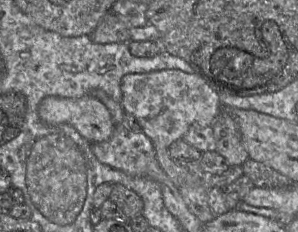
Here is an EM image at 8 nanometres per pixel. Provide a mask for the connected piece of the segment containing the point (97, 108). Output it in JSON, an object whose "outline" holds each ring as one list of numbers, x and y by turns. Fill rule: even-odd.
{"outline":[[91,95,77,99,47,96,40,102,38,113,50,126,71,125,90,144,108,140,115,128,109,110]]}

